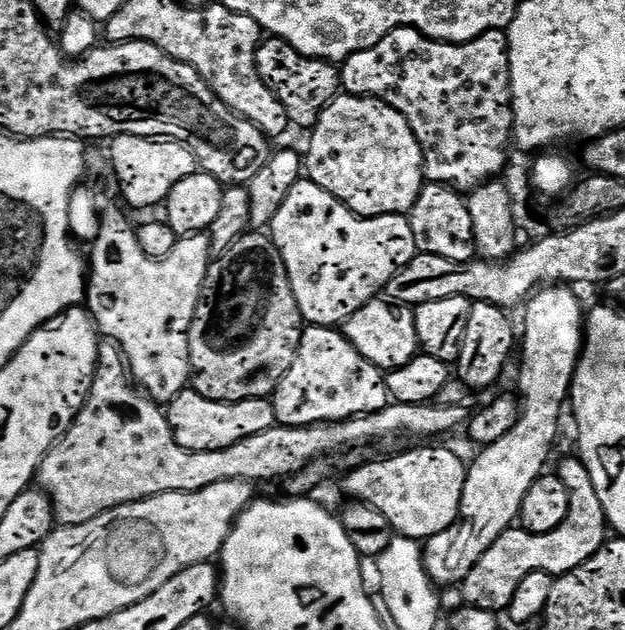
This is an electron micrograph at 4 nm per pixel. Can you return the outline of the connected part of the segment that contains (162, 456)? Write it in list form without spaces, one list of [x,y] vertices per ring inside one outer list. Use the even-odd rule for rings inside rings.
[[[103,338],[99,341],[95,377],[85,406],[45,454],[37,473],[37,484],[55,504],[56,521],[60,525],[77,526],[89,522],[89,518],[97,518],[97,514],[105,514],[105,510],[166,492],[192,492],[226,480],[282,481],[302,472],[308,464],[316,463],[323,458],[319,456],[329,452],[367,444],[370,440],[383,440],[398,432],[439,436],[454,428],[462,429],[468,419],[468,409],[462,404],[391,402],[380,412],[369,412],[352,420],[310,424],[304,428],[276,426],[225,450],[194,452],[177,446],[166,411],[135,383],[117,342]]]

